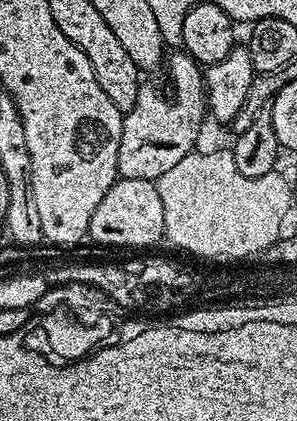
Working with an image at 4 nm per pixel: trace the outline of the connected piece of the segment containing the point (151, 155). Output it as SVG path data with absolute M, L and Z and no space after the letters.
M184 53L170 54L167 67L168 63L169 79L173 82L173 99L164 99L155 88L143 85L137 90L133 108L124 112L117 162L117 173L122 179L155 181L198 146L197 134L201 131L201 122L207 119L202 64L196 63L190 55Z

